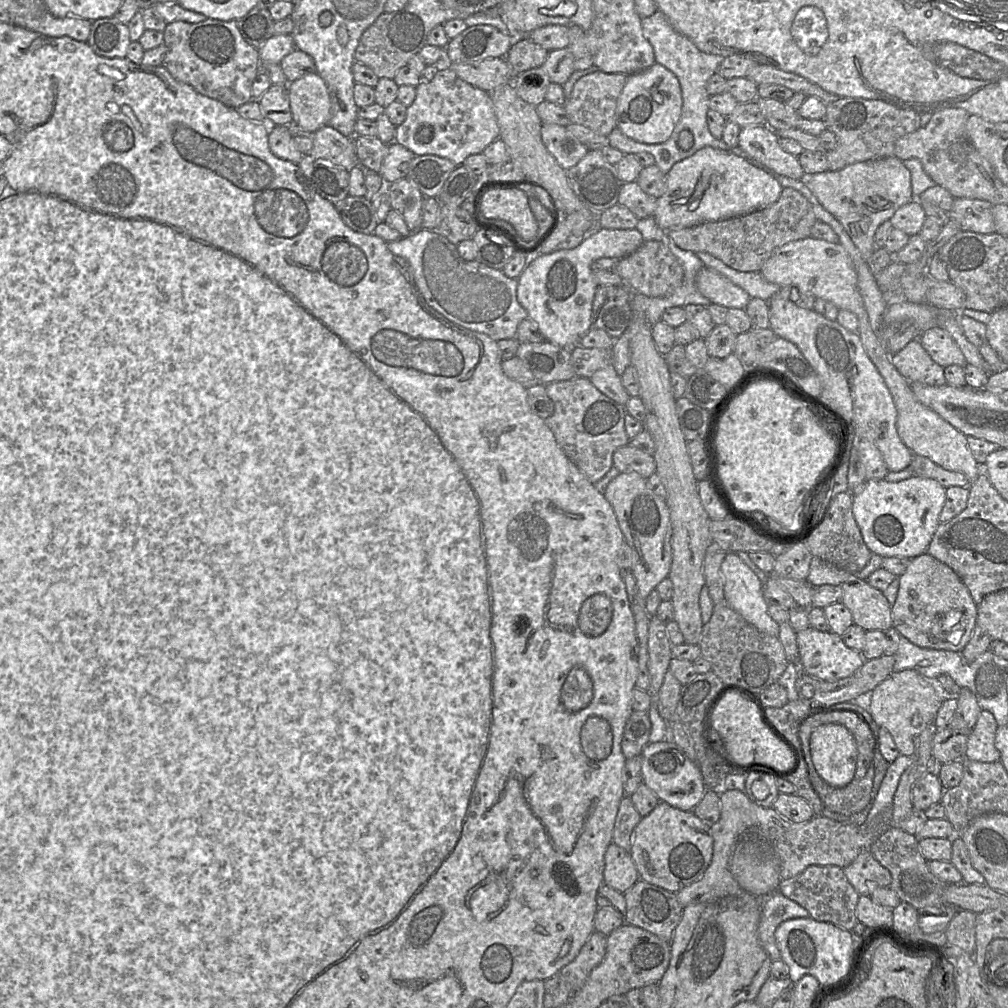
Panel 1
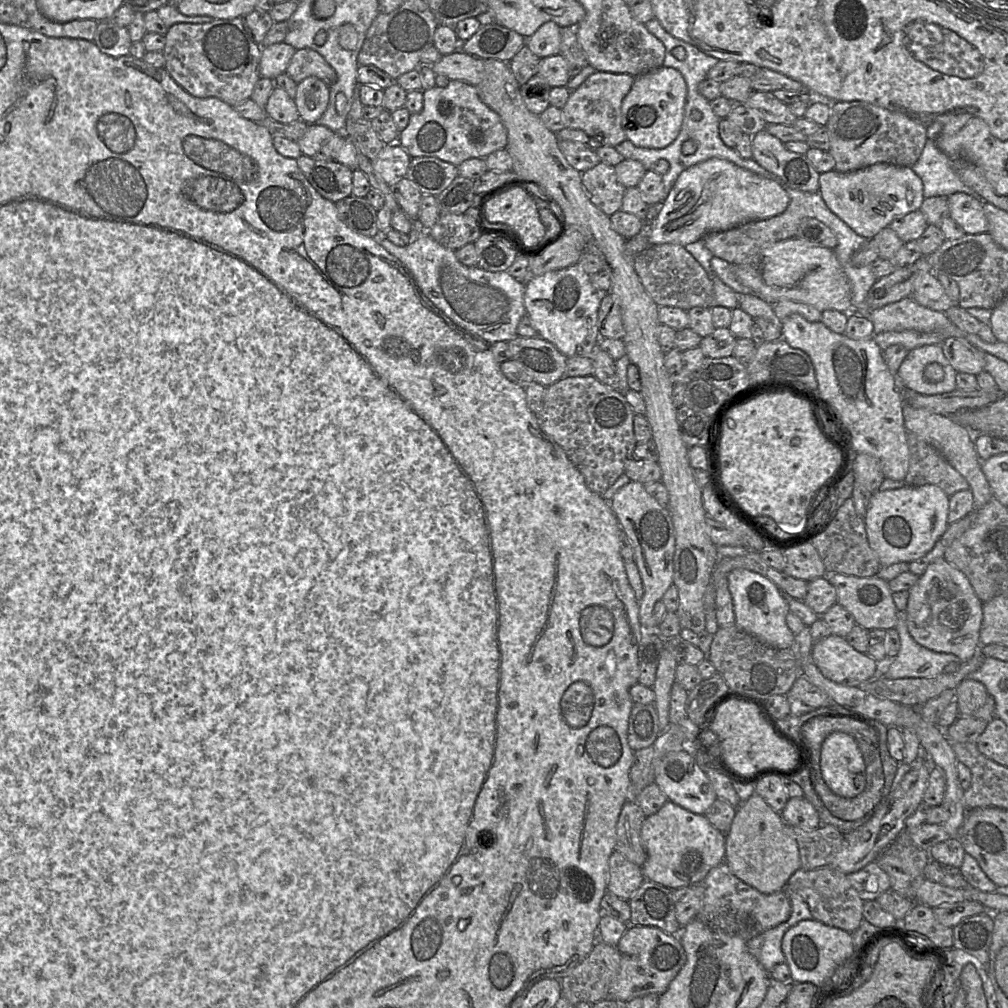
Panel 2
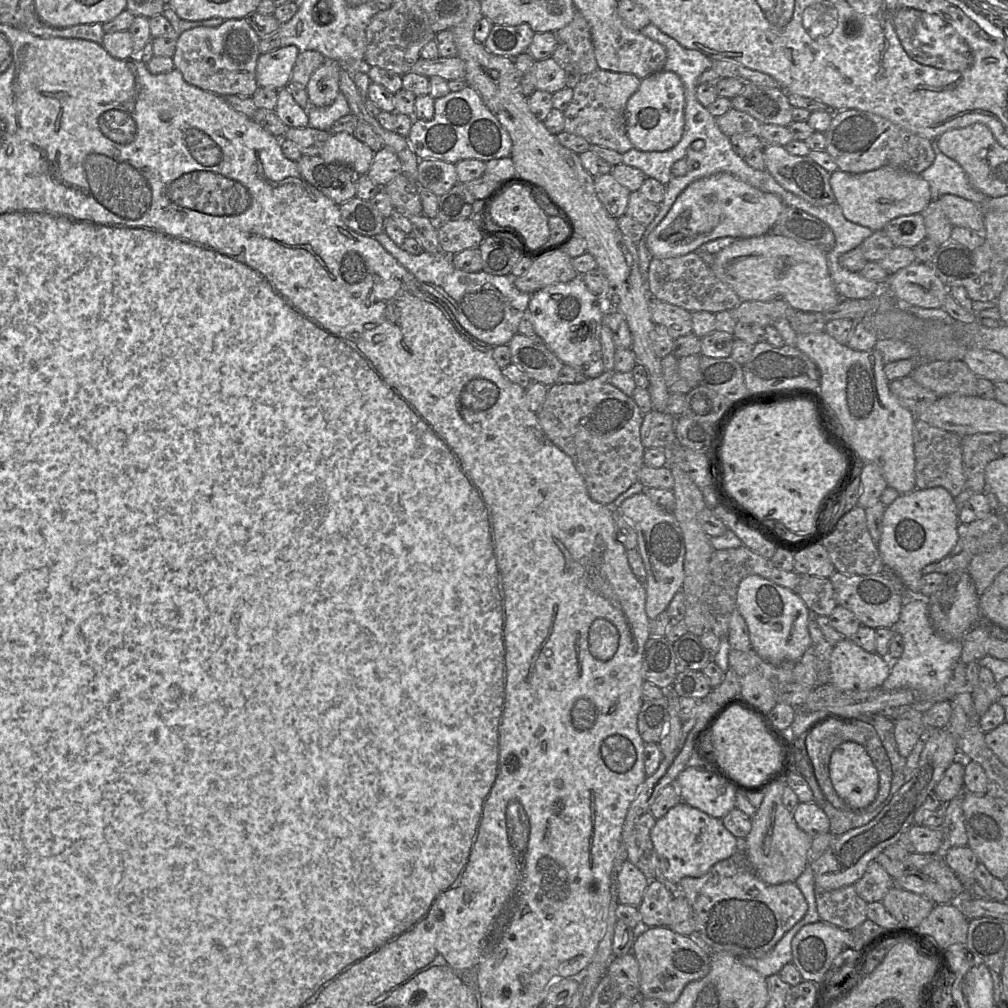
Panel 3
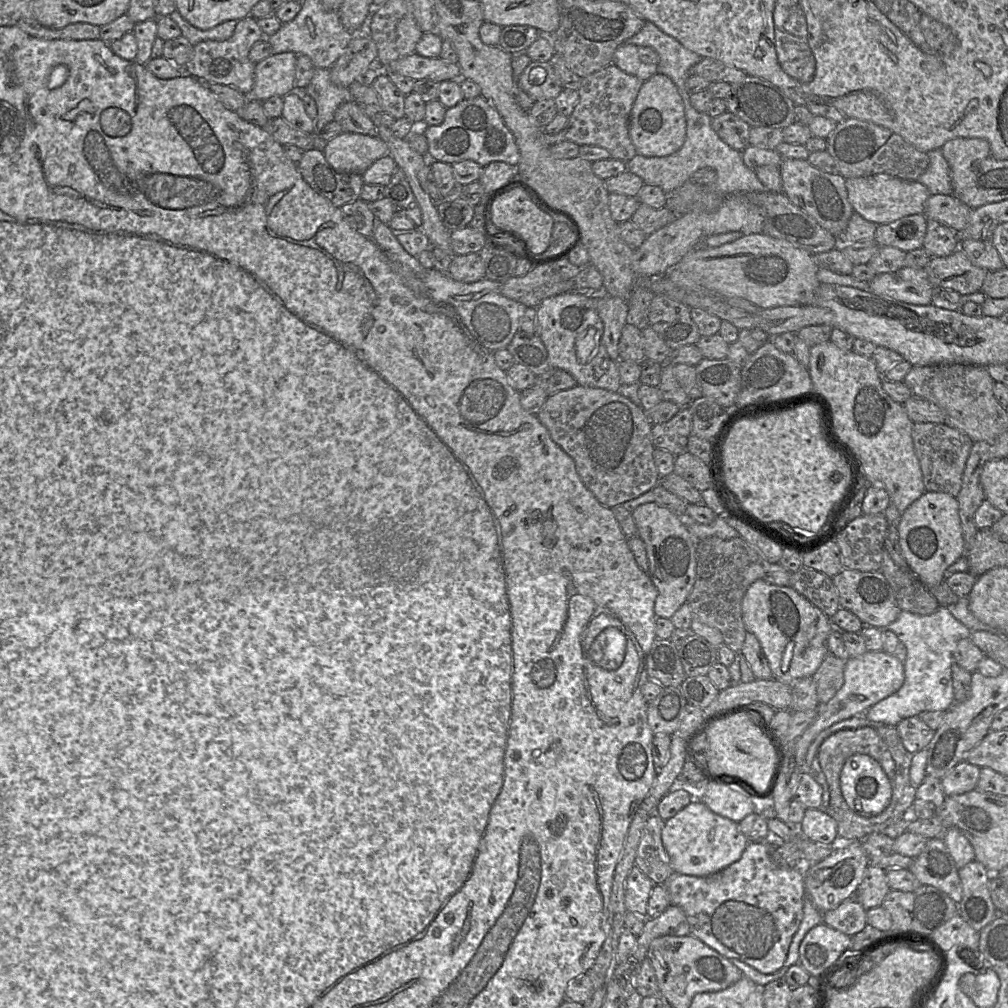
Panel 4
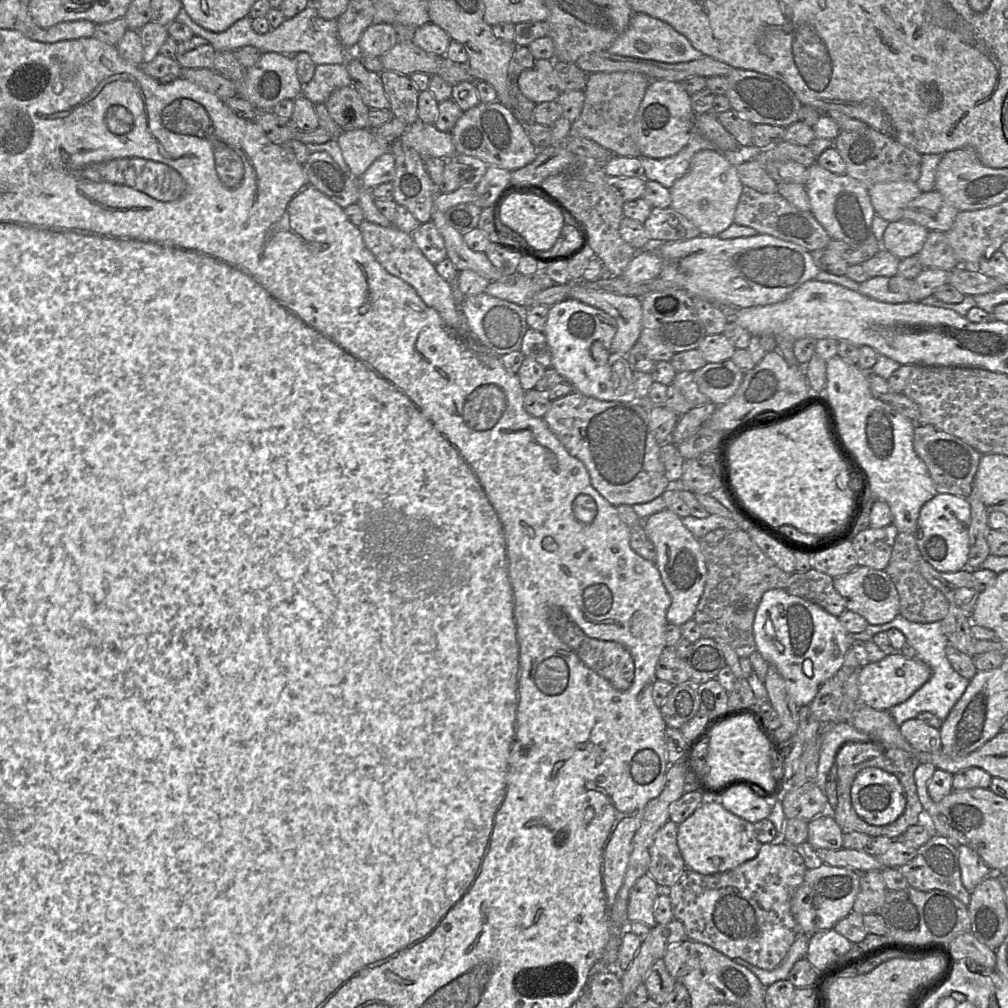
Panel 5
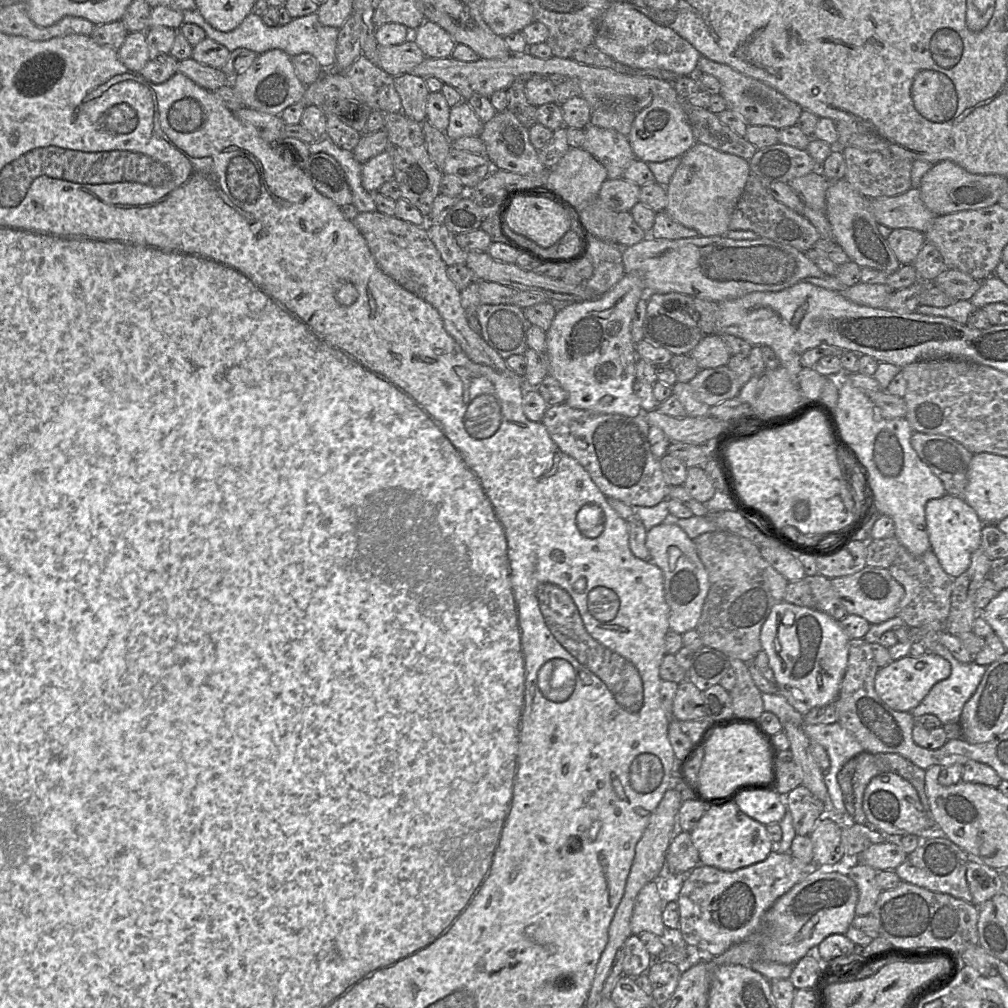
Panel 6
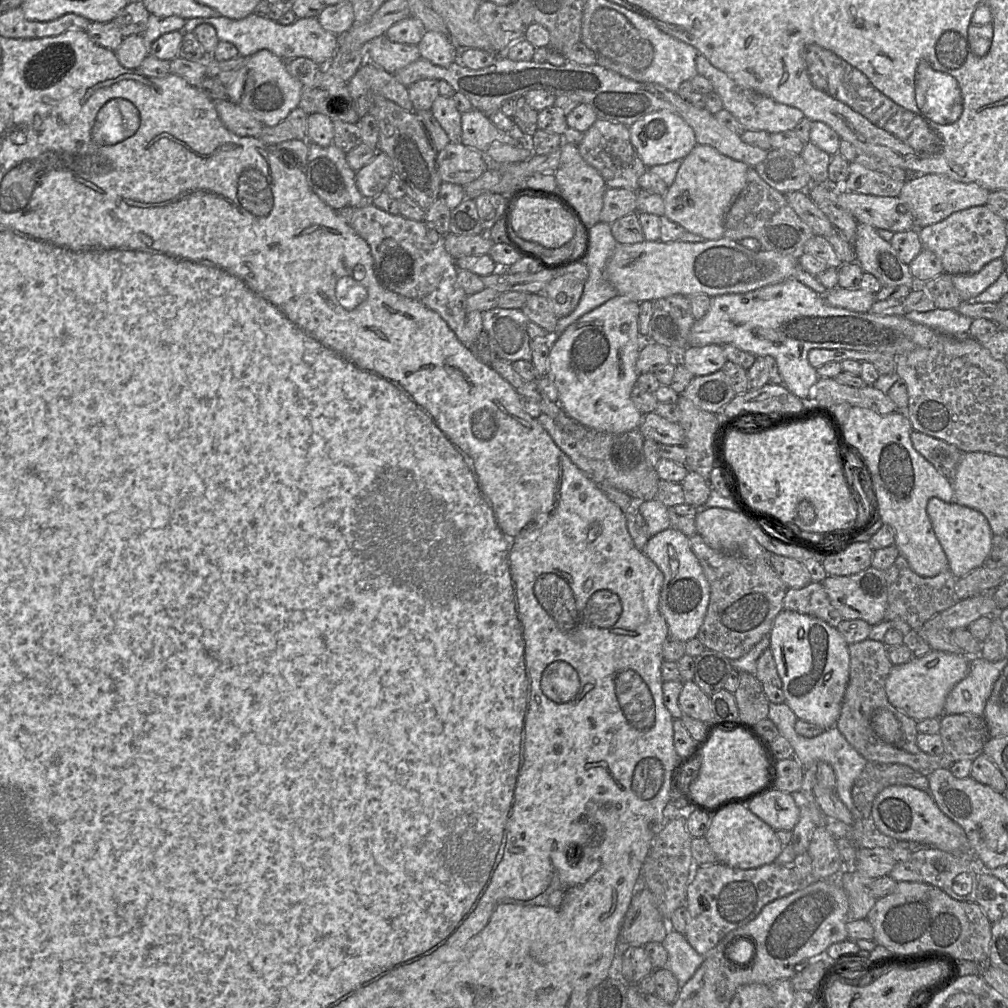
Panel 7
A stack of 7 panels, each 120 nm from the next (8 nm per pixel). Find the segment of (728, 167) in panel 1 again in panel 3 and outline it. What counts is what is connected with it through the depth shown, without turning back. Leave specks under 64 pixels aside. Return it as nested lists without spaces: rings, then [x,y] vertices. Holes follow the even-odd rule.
[[[717,173],[692,182],[680,193],[666,216],[648,235],[646,246],[652,258],[665,259],[699,251],[701,245],[717,238],[762,236],[771,232],[785,206],[774,194],[763,192],[732,174]]]

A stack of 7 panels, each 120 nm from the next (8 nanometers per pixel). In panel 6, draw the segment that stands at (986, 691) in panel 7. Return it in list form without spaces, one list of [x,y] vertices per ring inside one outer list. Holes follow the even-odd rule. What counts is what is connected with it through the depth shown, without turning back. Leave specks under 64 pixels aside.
[[[926,634],[919,642],[925,646],[927,653],[939,655],[949,661],[951,674],[947,679],[937,682],[920,704],[912,709],[910,713],[916,719],[924,714],[933,714],[939,718],[943,725],[959,722],[963,707],[975,693],[987,666],[979,665],[974,660],[970,663],[959,662],[949,650],[941,644],[938,639],[938,634]]]

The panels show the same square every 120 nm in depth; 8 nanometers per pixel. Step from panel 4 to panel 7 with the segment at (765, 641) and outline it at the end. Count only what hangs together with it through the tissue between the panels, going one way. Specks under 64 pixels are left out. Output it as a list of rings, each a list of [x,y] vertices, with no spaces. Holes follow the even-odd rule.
[[[783,609],[769,637],[785,703],[798,719],[824,730],[837,727],[850,671],[849,644],[838,629],[817,617]]]

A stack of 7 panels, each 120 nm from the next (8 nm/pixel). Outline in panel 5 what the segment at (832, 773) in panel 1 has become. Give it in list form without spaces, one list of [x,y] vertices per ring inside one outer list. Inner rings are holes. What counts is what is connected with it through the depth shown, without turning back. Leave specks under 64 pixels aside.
[[[876,767],[865,768],[856,775],[851,801],[857,814],[876,826],[894,822],[906,806],[905,791],[899,779]]]

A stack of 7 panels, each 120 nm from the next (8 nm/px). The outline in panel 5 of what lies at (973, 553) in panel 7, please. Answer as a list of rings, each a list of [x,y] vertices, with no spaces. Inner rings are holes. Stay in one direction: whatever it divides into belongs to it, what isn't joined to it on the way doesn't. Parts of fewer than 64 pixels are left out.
[[[938,493],[921,507],[915,533],[923,559],[939,572],[957,572],[965,568],[969,554],[971,507],[967,498]]]

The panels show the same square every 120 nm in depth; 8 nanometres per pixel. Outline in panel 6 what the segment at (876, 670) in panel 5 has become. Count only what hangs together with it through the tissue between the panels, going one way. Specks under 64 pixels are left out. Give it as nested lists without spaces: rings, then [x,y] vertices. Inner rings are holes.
[[[927,652],[919,657],[908,655],[880,668],[875,677],[874,688],[879,698],[891,709],[911,712],[937,682],[947,679],[950,674],[949,661],[939,655]]]

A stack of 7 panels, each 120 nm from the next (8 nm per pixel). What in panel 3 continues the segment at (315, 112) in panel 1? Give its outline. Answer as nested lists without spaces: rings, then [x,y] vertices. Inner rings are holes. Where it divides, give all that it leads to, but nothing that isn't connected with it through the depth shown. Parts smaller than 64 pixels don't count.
[[[326,60],[310,77],[305,89],[311,106],[330,106],[340,92],[339,79],[342,66]]]

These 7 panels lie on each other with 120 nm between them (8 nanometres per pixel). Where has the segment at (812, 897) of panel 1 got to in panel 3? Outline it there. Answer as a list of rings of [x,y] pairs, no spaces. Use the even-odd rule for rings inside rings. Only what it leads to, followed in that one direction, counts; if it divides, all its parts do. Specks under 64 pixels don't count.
[[[853,885],[834,890],[815,886],[815,900],[820,921],[831,923],[844,930],[853,930],[866,919],[867,904]]]

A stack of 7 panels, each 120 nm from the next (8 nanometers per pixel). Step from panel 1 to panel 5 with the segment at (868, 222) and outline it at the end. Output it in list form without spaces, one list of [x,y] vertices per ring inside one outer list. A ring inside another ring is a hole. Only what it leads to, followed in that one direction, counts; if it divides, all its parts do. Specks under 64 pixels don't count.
[[[881,182],[868,187],[875,214],[884,220],[895,222],[902,219],[905,207],[920,195],[915,182]]]

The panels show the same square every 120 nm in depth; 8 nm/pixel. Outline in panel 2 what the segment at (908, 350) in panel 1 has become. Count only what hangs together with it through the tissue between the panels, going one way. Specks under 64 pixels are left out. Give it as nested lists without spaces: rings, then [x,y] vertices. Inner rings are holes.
[[[930,344],[910,350],[901,363],[896,377],[898,389],[903,385],[919,394],[933,396],[955,390],[956,374],[957,371],[945,357],[941,345]],[[932,363],[938,363],[943,367],[945,374],[940,382],[932,383],[924,377],[925,368]]]

